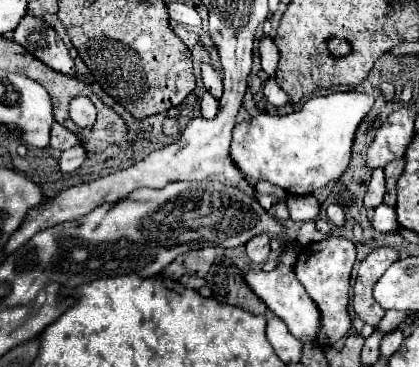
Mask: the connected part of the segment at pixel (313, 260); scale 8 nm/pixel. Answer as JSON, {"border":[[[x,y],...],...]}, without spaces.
{"border":[[[329,237],[321,243],[305,245],[297,257],[295,275],[299,283],[305,287],[309,297],[317,303],[323,315],[323,329],[317,339],[319,345],[333,345],[341,341],[351,329],[351,315],[349,315],[349,281],[351,269],[355,263],[355,243],[347,237]]]}

